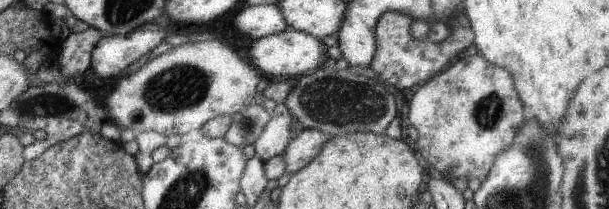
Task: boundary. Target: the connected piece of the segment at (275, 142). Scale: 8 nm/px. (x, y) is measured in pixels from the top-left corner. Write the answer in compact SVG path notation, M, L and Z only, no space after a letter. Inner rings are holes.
M285 103L270 105L271 119L265 124L258 140L253 142L256 154L266 163L270 158L283 154L291 141L290 122L294 119Z

